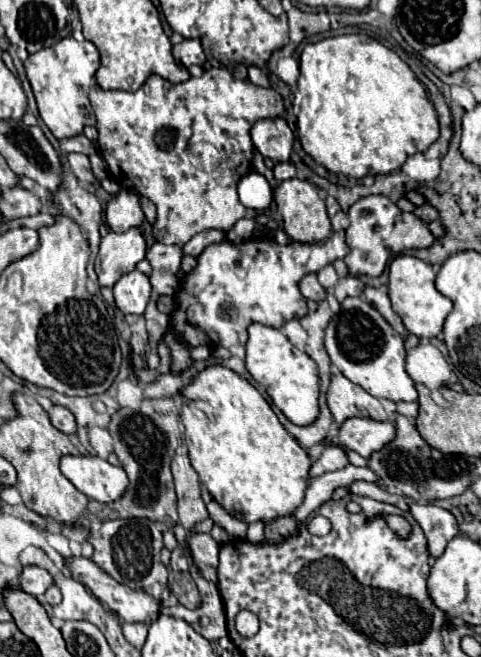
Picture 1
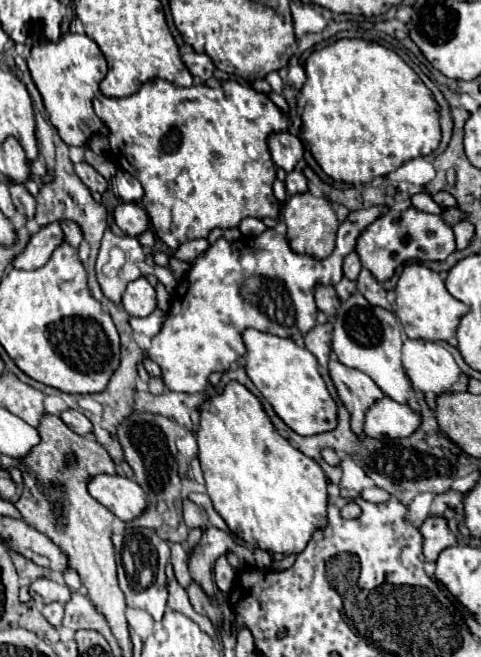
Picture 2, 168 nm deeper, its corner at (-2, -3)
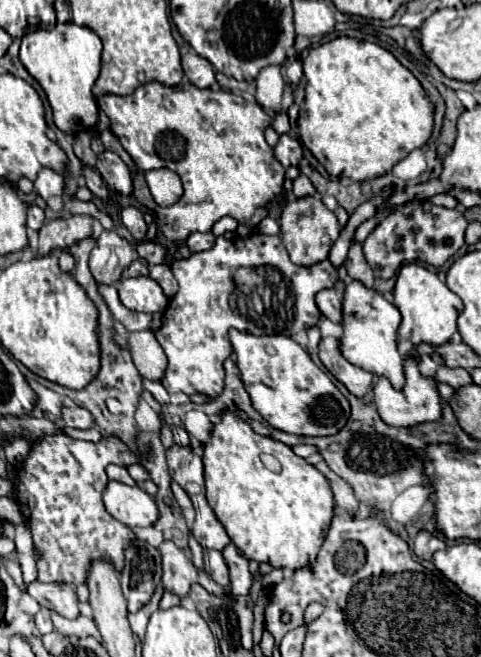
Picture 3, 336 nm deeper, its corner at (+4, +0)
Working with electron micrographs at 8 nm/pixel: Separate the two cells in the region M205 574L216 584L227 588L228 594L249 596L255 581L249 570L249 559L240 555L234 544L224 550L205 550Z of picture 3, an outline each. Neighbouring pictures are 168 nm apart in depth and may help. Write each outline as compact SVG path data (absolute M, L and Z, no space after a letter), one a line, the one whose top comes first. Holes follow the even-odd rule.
M229 544L222 550L224 560L229 570L228 594L249 596L255 581L249 570L249 559L240 555L234 544Z
M205 550L203 553L205 574L208 574L216 584L228 588L229 570L222 551Z

